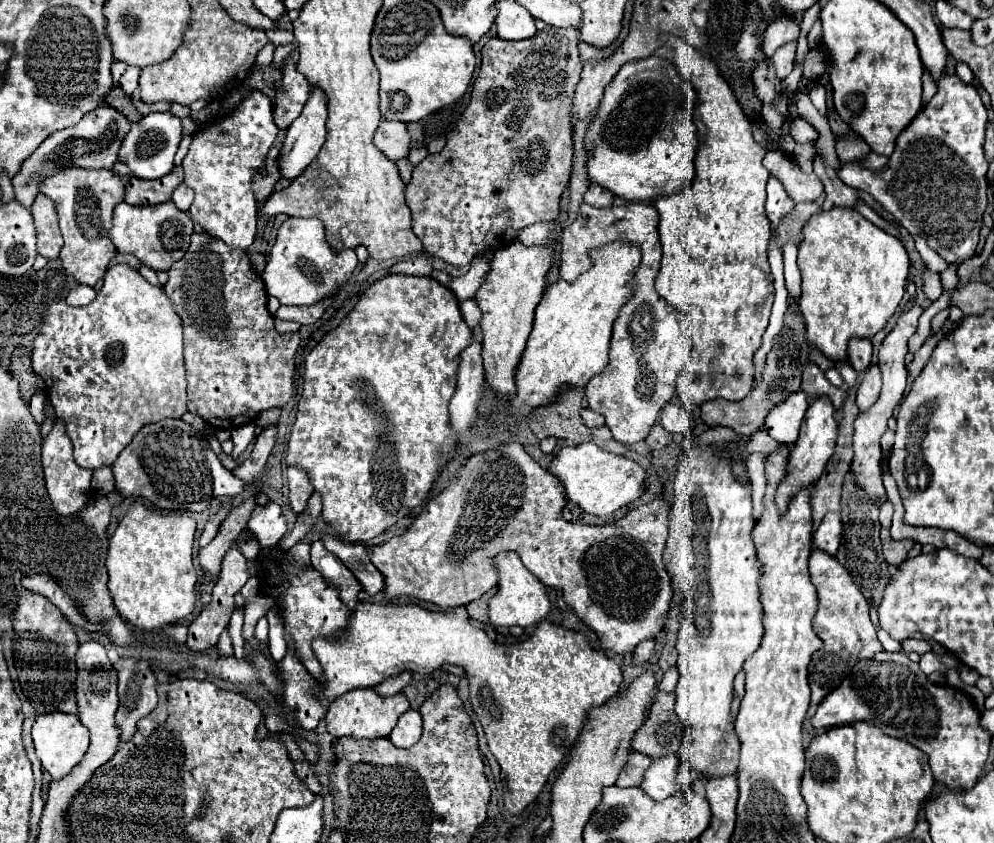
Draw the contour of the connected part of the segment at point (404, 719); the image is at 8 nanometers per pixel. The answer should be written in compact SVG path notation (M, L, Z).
M409 709L407 713L403 713L397 721L397 725L393 727L393 731L389 733L389 739L395 747L401 749L409 749L417 743L417 739L421 737L421 713Z

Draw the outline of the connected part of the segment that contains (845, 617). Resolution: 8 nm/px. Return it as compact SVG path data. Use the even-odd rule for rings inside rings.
M815 549L809 559L809 573L819 593L819 609L813 619L813 629L825 641L823 653L815 653L811 659L811 681L809 681L811 703L817 705L829 691L833 691L841 683L839 675L833 675L837 659L843 659L849 665L855 665L857 659L873 657L877 651L883 649L883 645L877 639L877 629L869 619L867 599L855 585L851 573L835 557Z

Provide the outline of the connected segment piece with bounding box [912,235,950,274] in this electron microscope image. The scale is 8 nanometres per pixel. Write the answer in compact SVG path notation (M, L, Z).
M912 235L912 237L915 241L917 251L929 270L940 274L949 267L950 263L941 259L941 257L927 245L923 237L919 237L918 235Z

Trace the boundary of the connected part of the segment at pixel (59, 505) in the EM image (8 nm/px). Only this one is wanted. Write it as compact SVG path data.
M55 421L51 433L47 435L43 443L43 455L41 455L43 471L45 471L45 485L49 491L49 497L53 501L53 507L59 515L73 515L85 507L85 503L91 497L91 469L83 469L73 461L73 449L71 441L65 433L65 425L61 421Z

